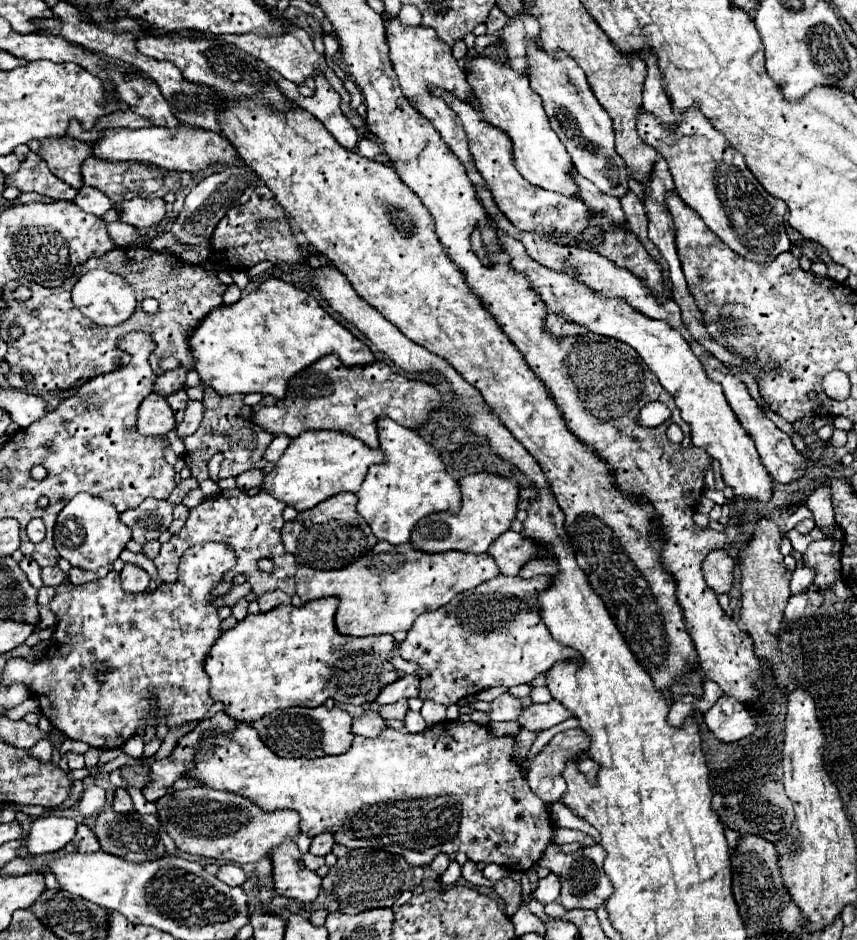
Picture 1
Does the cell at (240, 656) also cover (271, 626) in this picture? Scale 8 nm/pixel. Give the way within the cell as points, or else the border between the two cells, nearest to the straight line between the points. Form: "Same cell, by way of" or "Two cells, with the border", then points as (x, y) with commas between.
Same cell, by way of (256, 640)

